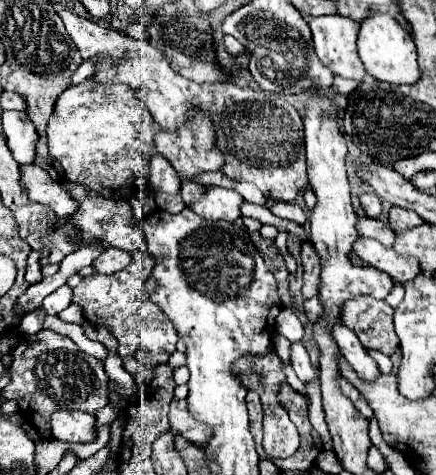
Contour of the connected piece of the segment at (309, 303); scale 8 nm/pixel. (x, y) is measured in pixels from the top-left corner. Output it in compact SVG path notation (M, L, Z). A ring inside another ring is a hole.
M319 296L305 300L305 314L307 314L307 318L315 318L315 316L323 314L323 304L321 304Z

